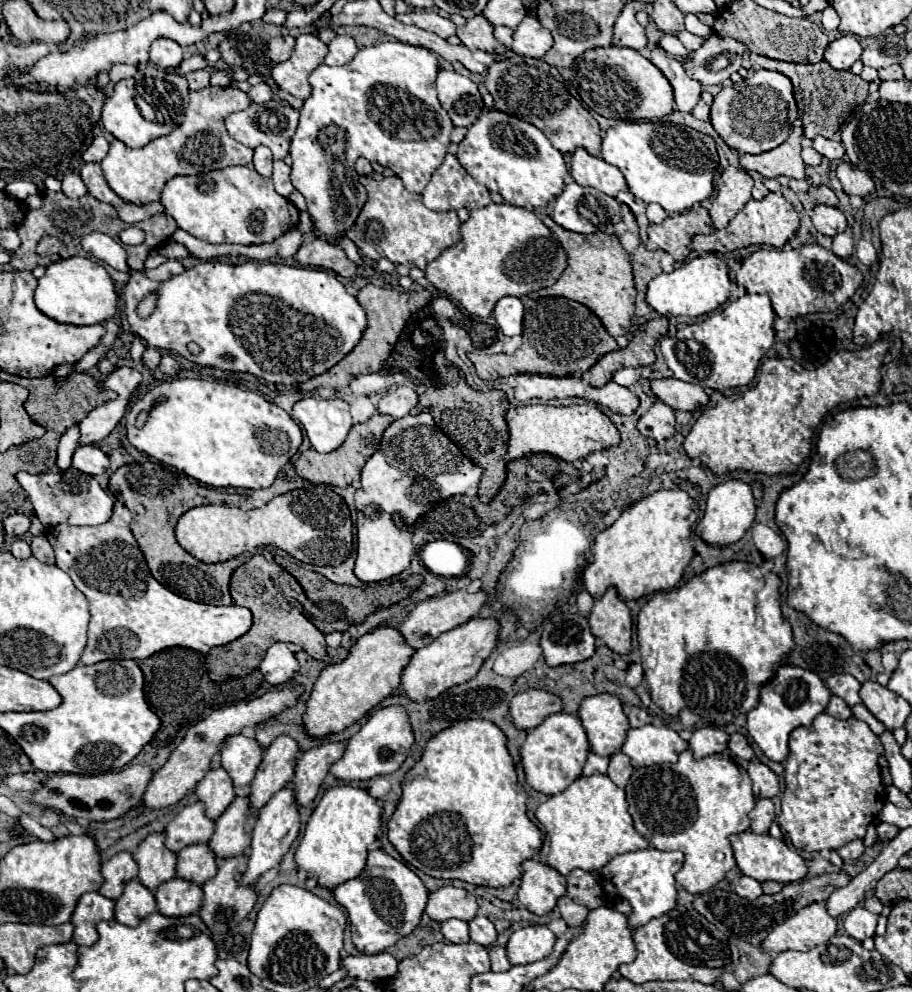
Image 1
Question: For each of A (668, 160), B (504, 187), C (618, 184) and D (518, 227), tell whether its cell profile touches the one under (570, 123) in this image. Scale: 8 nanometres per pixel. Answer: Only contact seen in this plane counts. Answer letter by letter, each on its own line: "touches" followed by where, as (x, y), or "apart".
A: touches (600, 144)
B: touches (533, 125)
C: touches (586, 150)
D: apart

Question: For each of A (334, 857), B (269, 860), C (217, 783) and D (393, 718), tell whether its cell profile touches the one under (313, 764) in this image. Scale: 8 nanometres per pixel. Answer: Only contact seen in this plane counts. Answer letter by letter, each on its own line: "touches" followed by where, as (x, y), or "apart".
A: touches (317, 797)
B: touches (294, 796)
C: apart
D: touches (338, 759)

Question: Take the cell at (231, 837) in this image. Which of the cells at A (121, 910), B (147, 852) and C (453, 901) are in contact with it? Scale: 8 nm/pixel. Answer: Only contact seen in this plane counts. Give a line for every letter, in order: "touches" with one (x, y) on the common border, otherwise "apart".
A: apart
B: apart
C: apart

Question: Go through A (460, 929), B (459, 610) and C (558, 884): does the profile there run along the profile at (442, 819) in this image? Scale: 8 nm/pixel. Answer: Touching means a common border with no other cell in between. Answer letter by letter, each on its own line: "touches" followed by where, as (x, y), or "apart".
A: apart
B: apart
C: touches (521, 867)

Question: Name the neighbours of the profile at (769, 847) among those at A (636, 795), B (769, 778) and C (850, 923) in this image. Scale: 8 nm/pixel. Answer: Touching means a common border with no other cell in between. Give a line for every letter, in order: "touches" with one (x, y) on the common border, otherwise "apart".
A: touches (731, 844)
B: apart
C: apart

